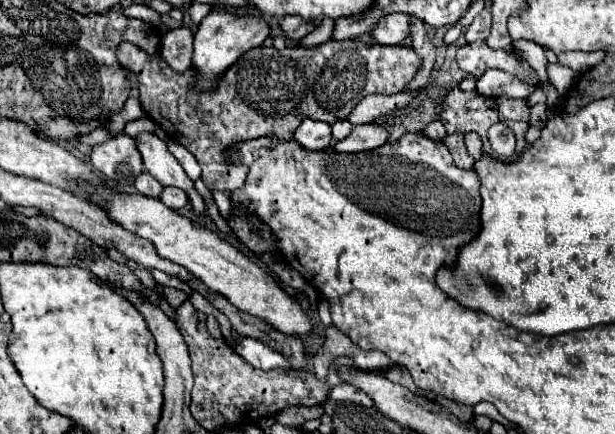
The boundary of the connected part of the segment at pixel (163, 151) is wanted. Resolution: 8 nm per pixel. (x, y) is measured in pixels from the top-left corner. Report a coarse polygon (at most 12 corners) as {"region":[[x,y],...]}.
{"region":[[152,132],[136,136],[144,168],[162,186],[182,188],[194,214],[208,212],[180,162]]}

